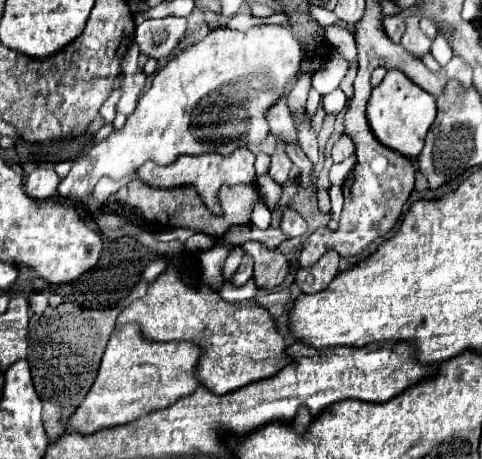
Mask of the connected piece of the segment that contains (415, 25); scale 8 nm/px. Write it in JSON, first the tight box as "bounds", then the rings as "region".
{"bounds":[401,18,431,58],"region":[[[419,18],[407,20],[407,30],[401,38],[401,46],[405,46],[417,58],[423,58],[431,52],[431,40],[419,30]]]}

